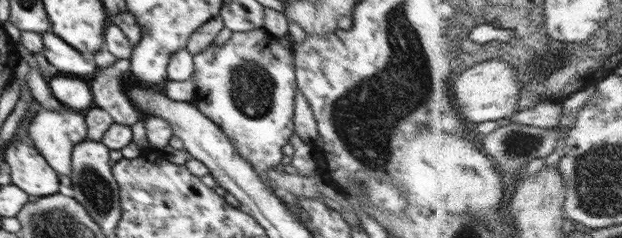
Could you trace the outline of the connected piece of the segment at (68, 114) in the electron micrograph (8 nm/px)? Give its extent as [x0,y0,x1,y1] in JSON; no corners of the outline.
[29,106,87,176]

